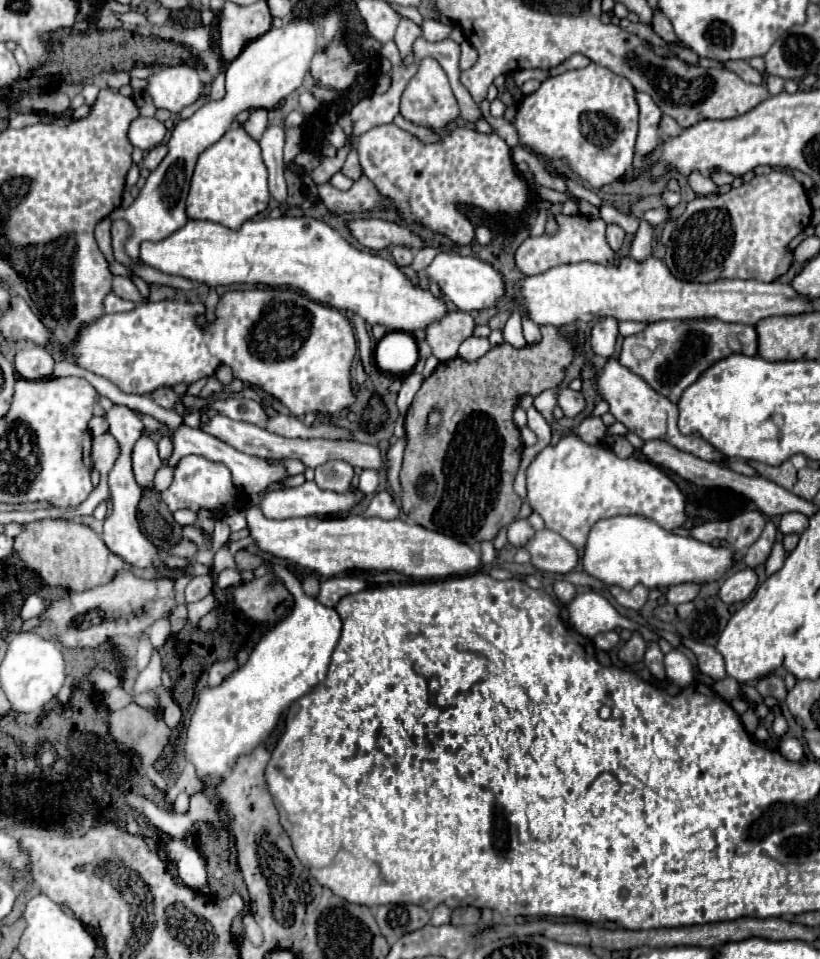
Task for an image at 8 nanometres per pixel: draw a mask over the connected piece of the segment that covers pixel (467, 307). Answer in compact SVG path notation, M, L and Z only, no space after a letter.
M439 252L433 262L425 268L427 280L437 282L441 288L441 294L451 300L459 310L471 312L471 310L481 310L481 308L493 308L497 300L505 294L505 286L501 276L489 266L487 262L475 258L475 256L461 256L461 254L447 254Z

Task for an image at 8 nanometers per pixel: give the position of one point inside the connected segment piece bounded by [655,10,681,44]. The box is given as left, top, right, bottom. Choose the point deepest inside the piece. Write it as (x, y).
(662, 25)

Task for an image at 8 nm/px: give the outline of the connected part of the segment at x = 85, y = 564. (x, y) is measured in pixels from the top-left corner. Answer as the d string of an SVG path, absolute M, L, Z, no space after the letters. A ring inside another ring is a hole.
M41 520L25 524L25 530L13 538L13 550L31 570L35 570L47 586L65 588L95 588L111 582L117 572L125 568L125 562L117 558L89 526L69 520Z

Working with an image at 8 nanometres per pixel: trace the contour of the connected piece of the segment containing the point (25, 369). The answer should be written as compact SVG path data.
M27 346L15 356L15 370L25 380L41 380L53 376L55 360L47 348Z

